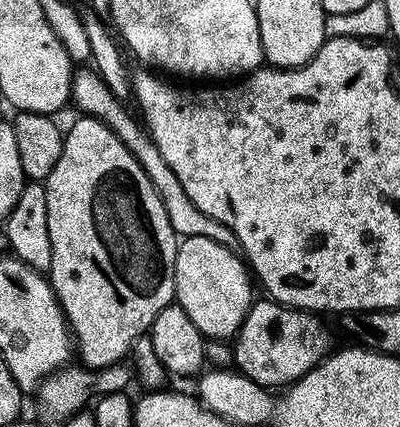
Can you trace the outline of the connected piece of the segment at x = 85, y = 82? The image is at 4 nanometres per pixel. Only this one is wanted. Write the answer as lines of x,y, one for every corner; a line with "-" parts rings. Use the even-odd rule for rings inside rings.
93,69
75,70
74,79
70,83
70,97
73,106
78,106
82,110
79,112
83,116
98,119
104,125
108,125
108,129
112,129
112,133
116,133
116,137
120,137
120,141
124,141
127,149
138,158
144,173
148,173
148,181
152,181
156,193
160,193
160,201
164,201
164,209
168,213
168,221
172,224
175,235
208,237
220,245
229,247
235,253
241,252
240,241
236,237
236,233
232,233
232,229
228,229
228,225
224,225
213,219
208,213
196,209
196,201
192,201
192,197
188,197
188,193
184,193
184,185
180,185
180,177
176,177
176,173
172,173
172,165
168,165
168,161
164,161
160,149
150,139
150,132
135,116
135,120
130,116
130,111
126,108
127,104
114,96
112,89
108,89
108,85
104,85
104,81
99,77
97,71

